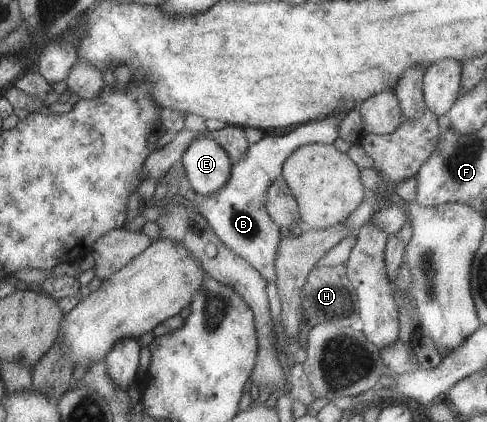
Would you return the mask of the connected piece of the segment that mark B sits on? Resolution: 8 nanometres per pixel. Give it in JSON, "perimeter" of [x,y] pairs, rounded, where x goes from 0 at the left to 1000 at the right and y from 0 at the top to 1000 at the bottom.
{"perimeter":[[[708,268],[610,296],[610,303],[581,322],[540,322],[511,344],[505,367],[480,384],[472,424],[439,462],[409,467],[409,498],[450,562],[485,604],[515,623],[548,668],[567,668],[567,607],[577,573],[573,538],[556,521],[542,491],[548,448],[569,419],[579,417],[581,386],[616,346],[632,341],[680,341],[696,325],[694,289]]]}

